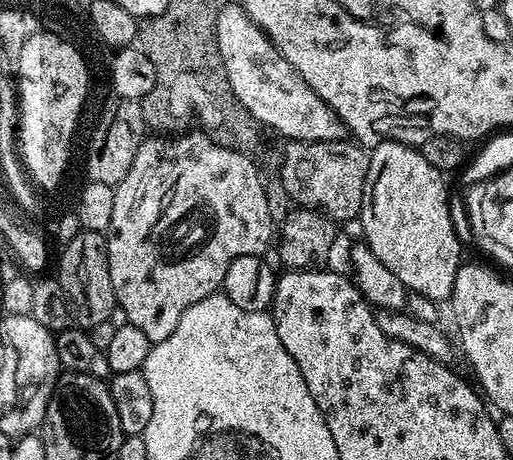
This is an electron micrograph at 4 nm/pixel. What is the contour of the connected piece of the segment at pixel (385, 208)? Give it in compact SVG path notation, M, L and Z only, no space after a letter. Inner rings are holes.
M379 143L369 152L370 164L366 178L366 192L362 202L361 238L400 277L407 292L422 294L435 301L449 300L454 292L456 273L464 262L462 243L458 240L458 231L454 228L454 219L450 216L450 195L446 192L443 172L432 169L424 161L421 150L408 143Z

